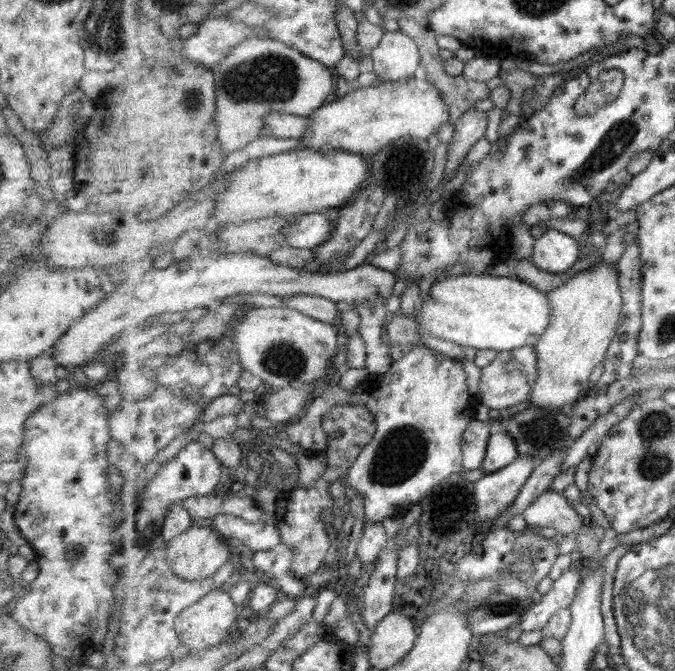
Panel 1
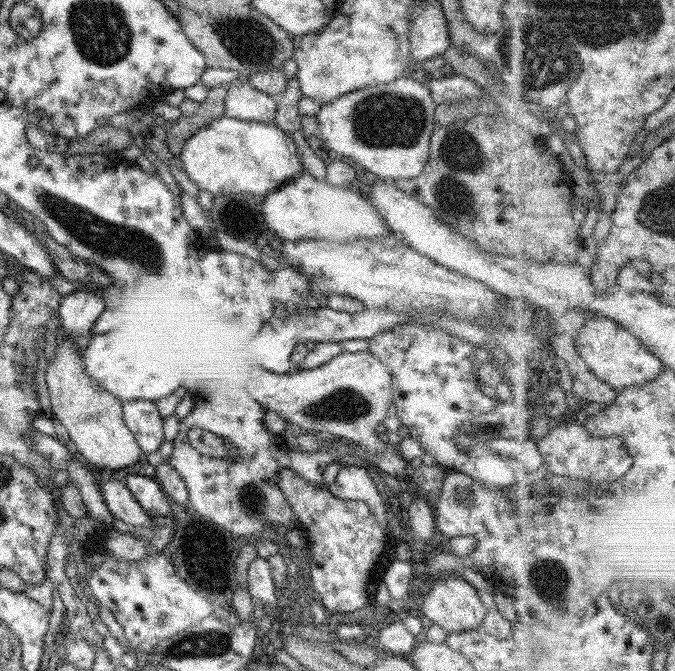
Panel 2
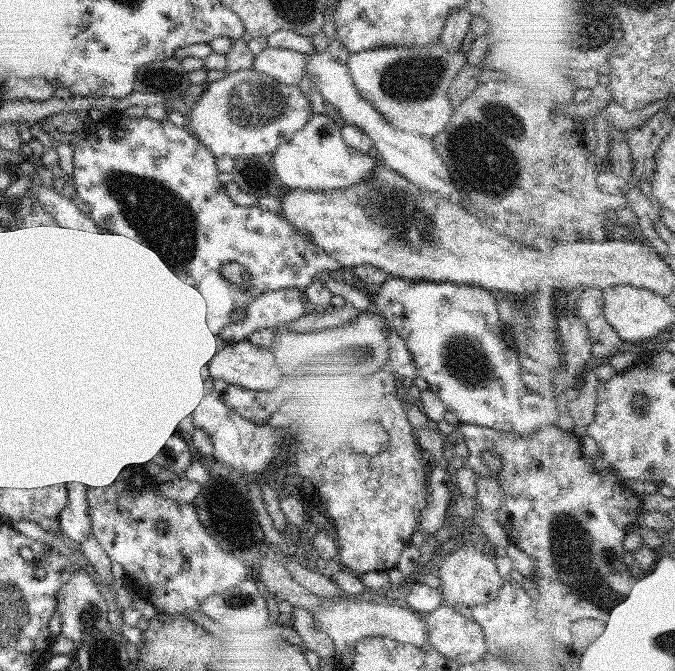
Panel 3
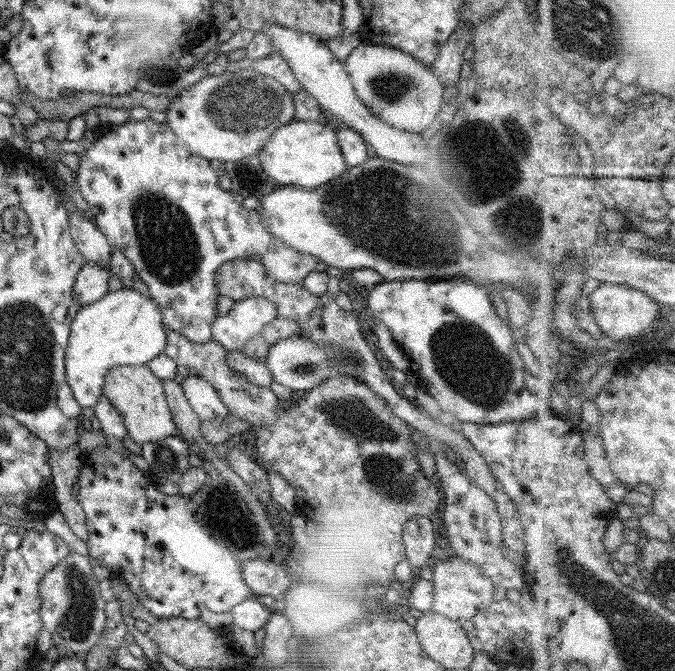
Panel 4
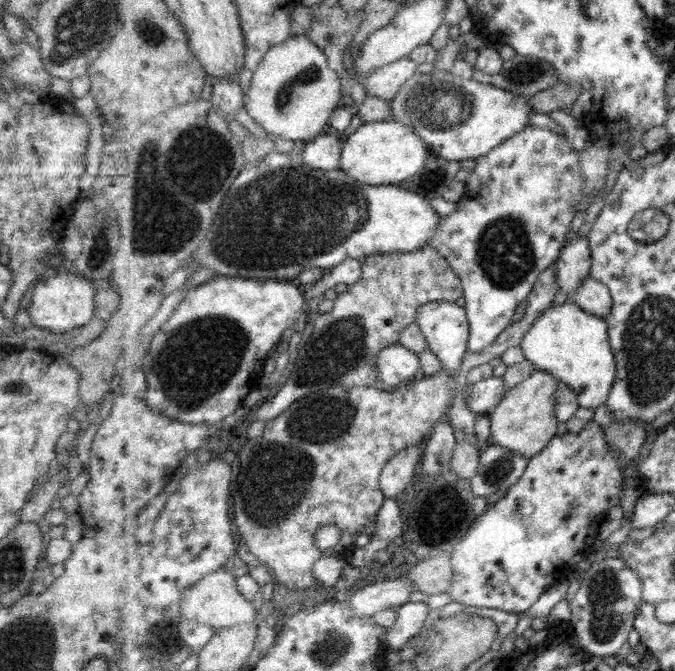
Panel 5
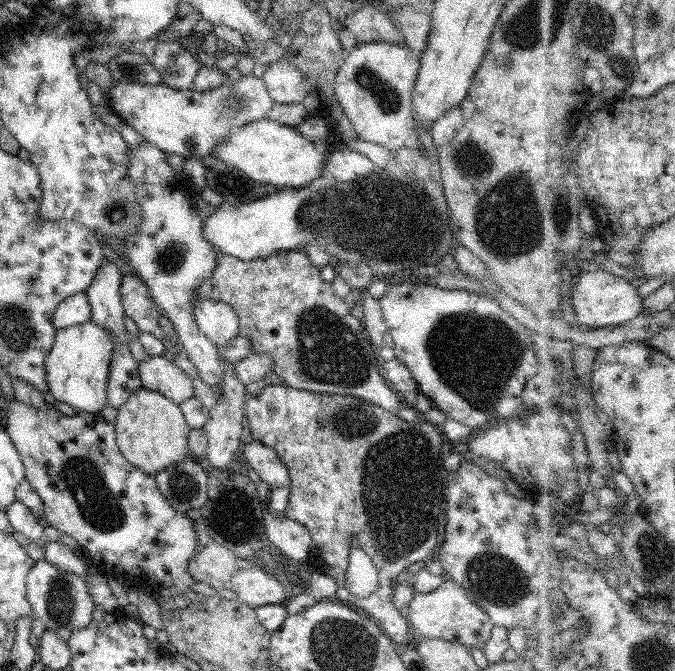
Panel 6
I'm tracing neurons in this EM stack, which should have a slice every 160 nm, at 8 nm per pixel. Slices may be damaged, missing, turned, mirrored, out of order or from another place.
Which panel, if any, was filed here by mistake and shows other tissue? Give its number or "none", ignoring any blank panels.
none

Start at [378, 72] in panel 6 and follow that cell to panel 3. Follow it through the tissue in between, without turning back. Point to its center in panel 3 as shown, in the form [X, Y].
[408, 86]

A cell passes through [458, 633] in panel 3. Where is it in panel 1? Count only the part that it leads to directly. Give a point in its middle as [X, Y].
[207, 623]

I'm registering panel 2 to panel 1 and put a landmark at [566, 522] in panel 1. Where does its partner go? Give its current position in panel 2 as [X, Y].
[86, 568]

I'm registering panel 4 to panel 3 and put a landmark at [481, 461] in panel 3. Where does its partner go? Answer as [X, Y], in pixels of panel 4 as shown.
[478, 462]

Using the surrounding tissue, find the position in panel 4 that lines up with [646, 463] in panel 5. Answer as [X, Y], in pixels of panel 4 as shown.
[25, 461]

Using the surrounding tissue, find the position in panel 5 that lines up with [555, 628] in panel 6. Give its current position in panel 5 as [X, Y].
[119, 628]

